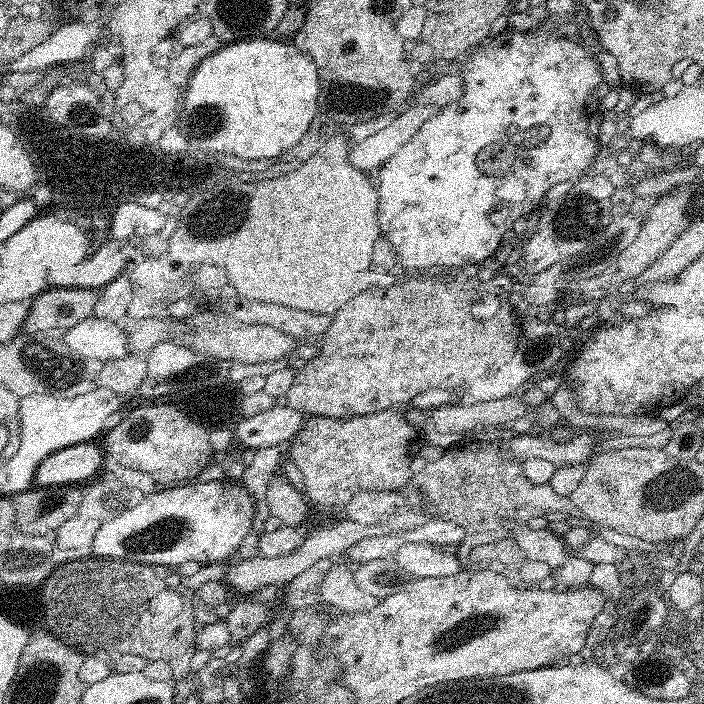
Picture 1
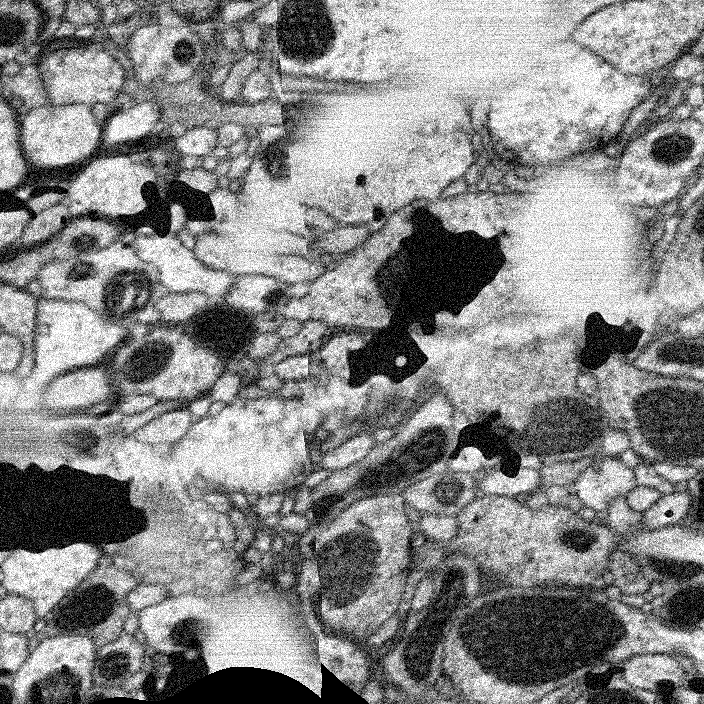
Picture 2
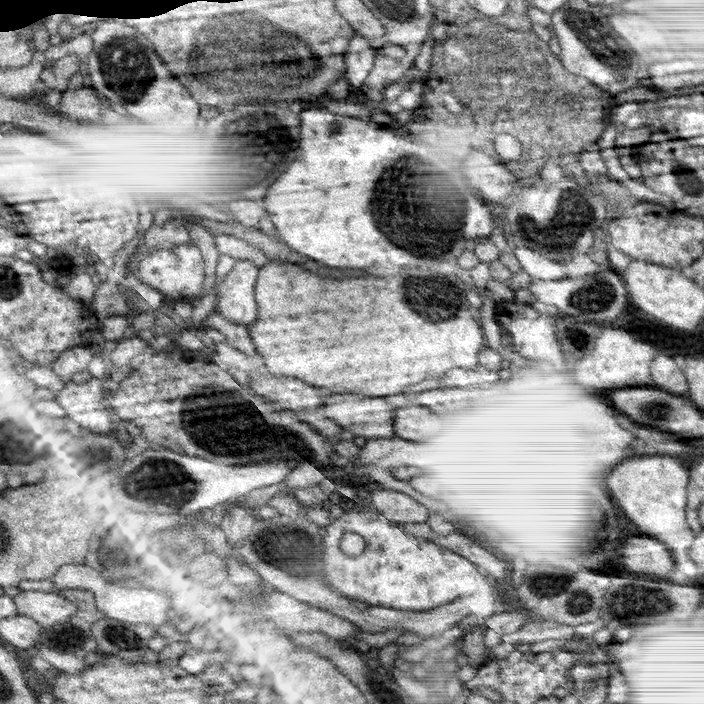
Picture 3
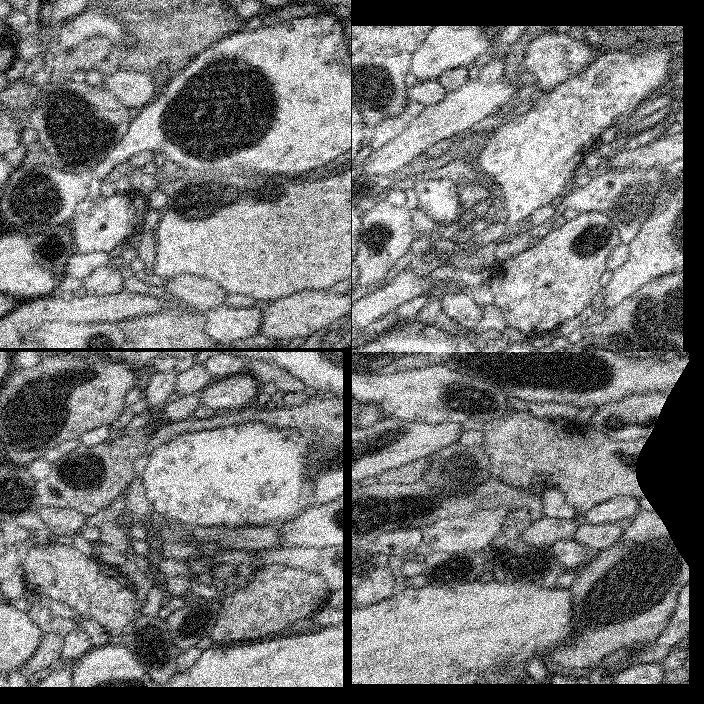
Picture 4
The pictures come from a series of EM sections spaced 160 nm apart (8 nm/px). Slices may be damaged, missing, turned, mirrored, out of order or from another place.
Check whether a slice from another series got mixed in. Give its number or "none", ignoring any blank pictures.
none

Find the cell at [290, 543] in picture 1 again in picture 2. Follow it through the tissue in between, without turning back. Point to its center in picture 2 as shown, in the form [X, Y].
[344, 457]

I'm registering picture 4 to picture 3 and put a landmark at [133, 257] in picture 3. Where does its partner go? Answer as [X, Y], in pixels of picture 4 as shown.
[485, 192]

